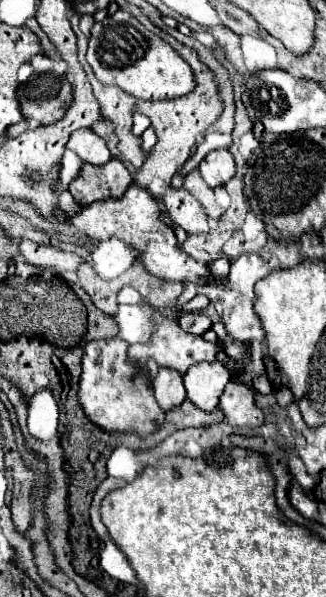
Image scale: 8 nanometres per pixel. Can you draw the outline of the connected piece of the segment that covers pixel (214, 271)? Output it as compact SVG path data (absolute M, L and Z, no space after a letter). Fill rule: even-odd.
M227 257L220 258L210 265L210 270L212 275L211 280L226 278L230 271L230 261Z

